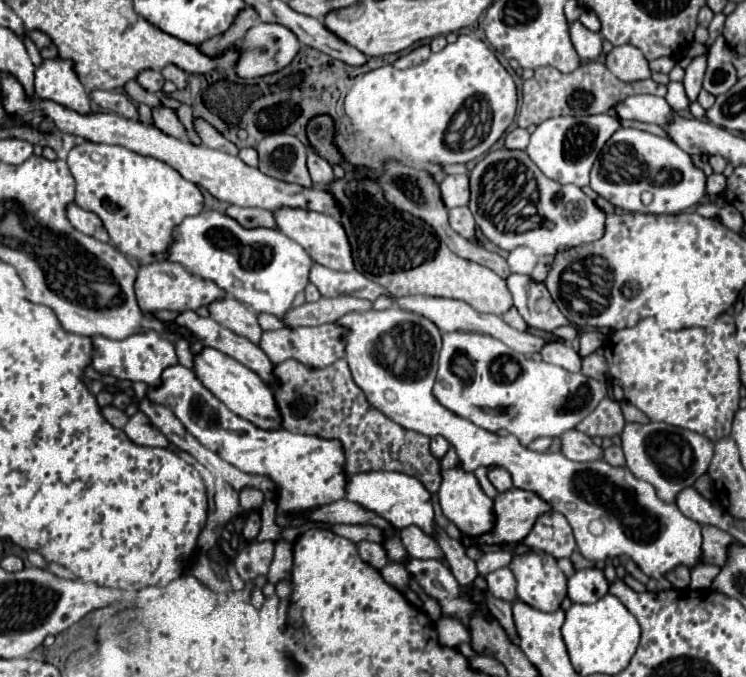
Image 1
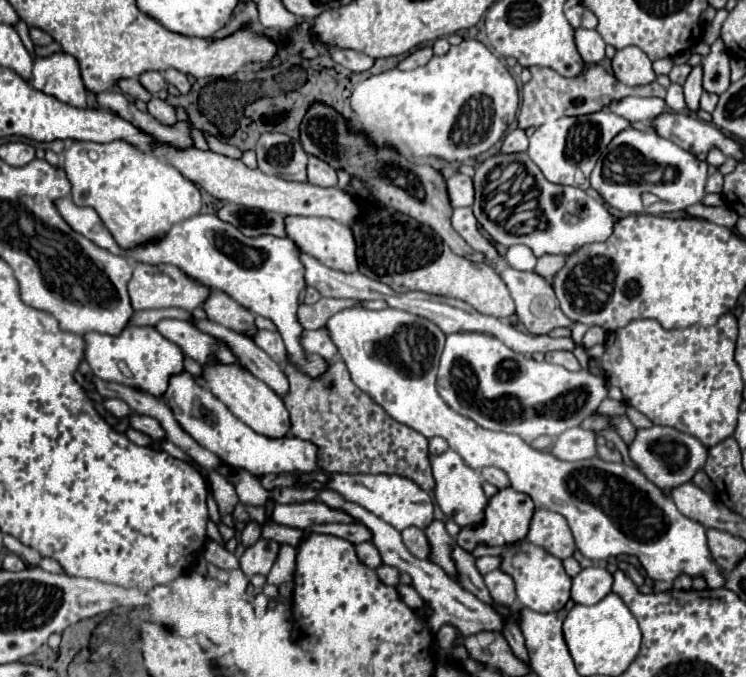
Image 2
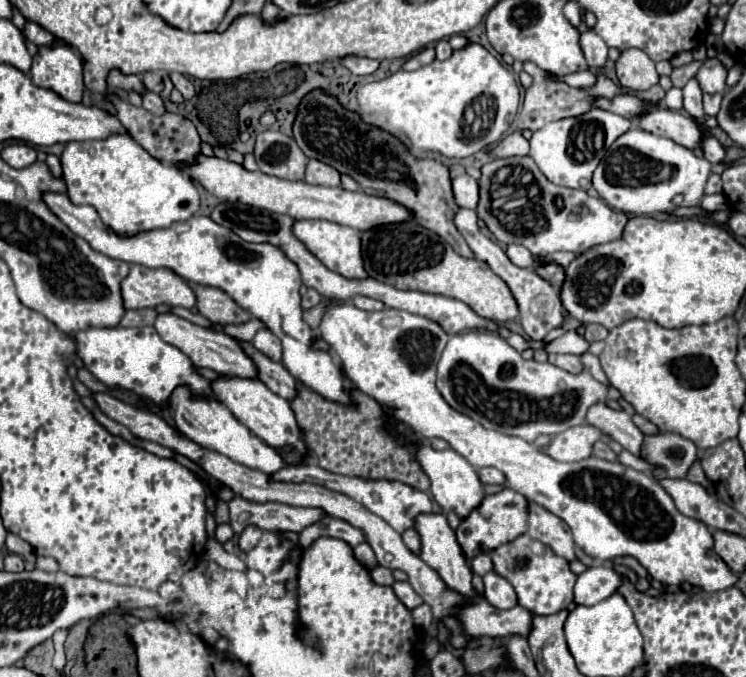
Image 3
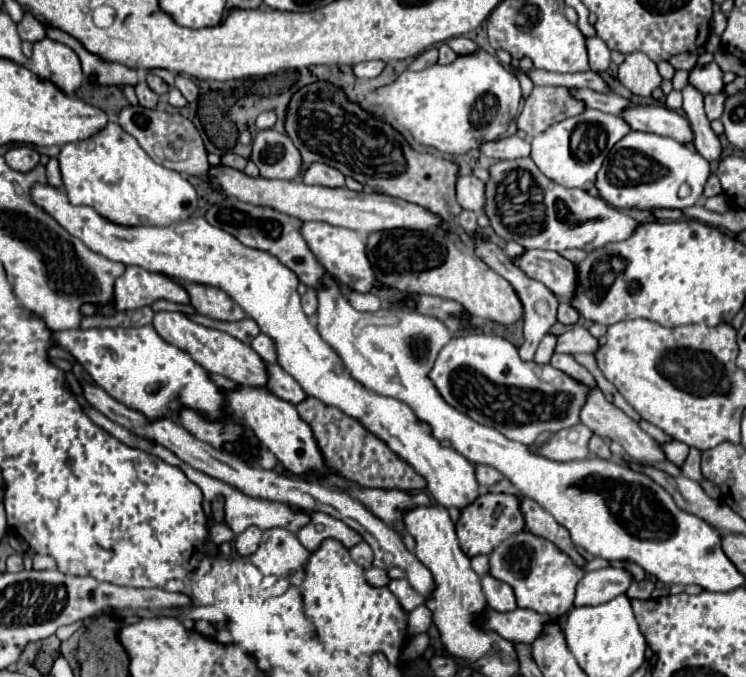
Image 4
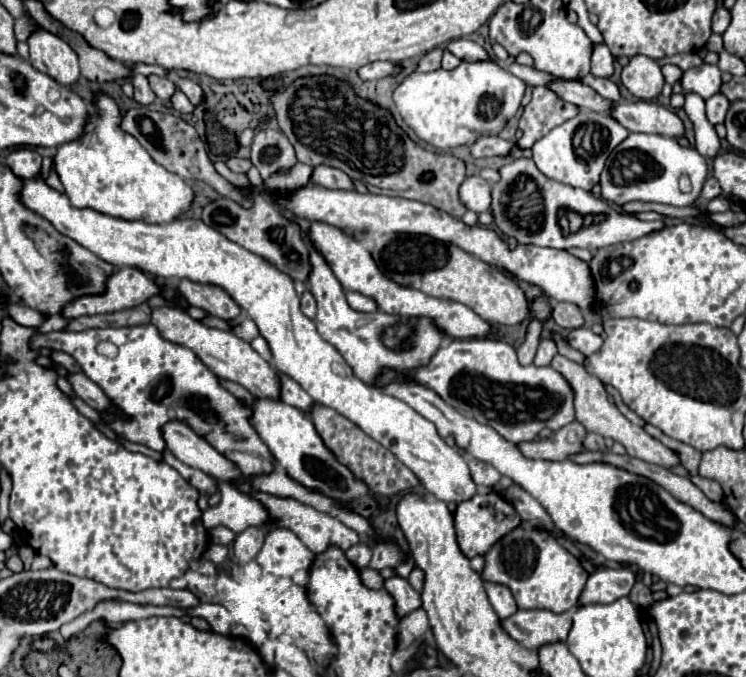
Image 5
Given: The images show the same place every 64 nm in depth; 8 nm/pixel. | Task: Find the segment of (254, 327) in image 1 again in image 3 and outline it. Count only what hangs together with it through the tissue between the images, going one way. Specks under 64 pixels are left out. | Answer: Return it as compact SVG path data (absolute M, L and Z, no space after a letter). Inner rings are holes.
M196 286L196 308L202 316L212 320L214 324L242 324L250 320L250 314L244 312L226 292L208 286Z

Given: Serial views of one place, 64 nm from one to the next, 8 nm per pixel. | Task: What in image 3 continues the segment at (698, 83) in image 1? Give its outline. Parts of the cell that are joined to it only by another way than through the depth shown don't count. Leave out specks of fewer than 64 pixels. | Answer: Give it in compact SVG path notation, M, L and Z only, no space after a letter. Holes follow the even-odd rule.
M692 78L684 88L684 110L694 118L694 122L698 124L700 130L706 130L706 114L702 108L702 90L696 84L696 80Z

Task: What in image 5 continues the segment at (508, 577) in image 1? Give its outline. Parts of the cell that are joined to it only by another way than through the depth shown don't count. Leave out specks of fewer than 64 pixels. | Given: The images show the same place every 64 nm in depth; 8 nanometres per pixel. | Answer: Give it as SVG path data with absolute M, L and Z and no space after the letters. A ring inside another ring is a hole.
M484 584L484 588L488 592L488 598L490 598L490 604L492 604L494 612L502 620L508 618L508 616L512 616L518 610L516 600L514 600L512 592L506 586L502 586L502 584Z

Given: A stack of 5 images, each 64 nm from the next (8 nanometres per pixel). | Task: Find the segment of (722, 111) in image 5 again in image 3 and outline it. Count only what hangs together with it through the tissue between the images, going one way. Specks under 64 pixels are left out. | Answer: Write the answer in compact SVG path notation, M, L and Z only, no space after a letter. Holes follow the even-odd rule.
M704 94L704 112L708 116L716 116L720 112L722 94Z

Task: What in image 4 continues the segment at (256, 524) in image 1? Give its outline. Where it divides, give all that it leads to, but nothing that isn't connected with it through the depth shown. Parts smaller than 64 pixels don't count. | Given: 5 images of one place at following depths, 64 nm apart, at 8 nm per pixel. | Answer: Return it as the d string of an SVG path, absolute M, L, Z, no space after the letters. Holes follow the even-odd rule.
M252 526L252 528L246 528L240 536L236 536L234 548L236 548L238 556L248 558L248 556L252 556L256 552L256 548L260 546L260 540L262 540L262 530Z

